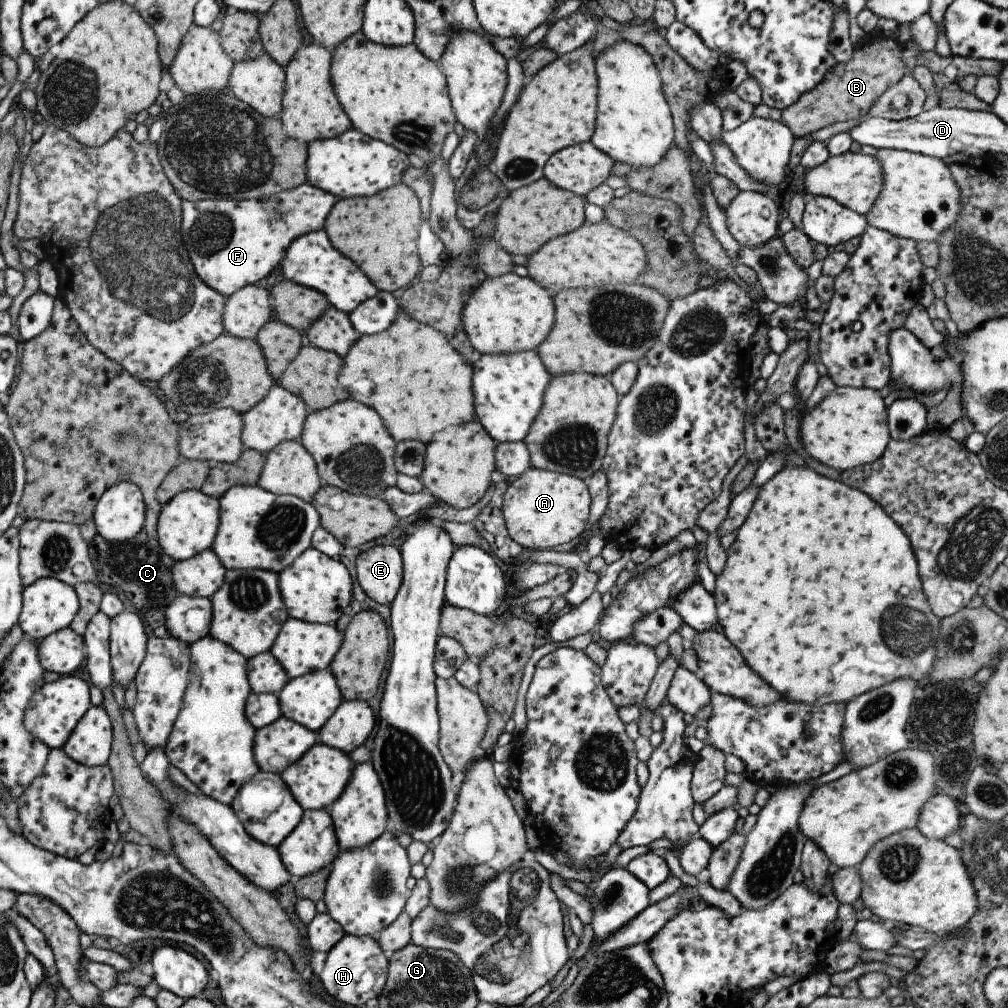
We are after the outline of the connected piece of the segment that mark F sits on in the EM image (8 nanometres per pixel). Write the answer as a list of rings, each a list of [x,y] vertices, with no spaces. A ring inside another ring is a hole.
[[[306,182],[263,200],[182,200],[180,237],[197,276],[209,288],[228,297],[245,285],[265,278],[280,264],[292,240],[321,229],[336,200],[332,194]],[[275,209],[279,210],[279,219],[275,218]]]

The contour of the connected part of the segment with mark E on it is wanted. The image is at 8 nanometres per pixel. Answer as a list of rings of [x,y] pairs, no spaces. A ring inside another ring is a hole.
[[[374,545],[361,552],[354,560],[357,579],[361,590],[376,603],[389,605],[398,591],[402,579],[402,558],[400,552],[392,545]]]

